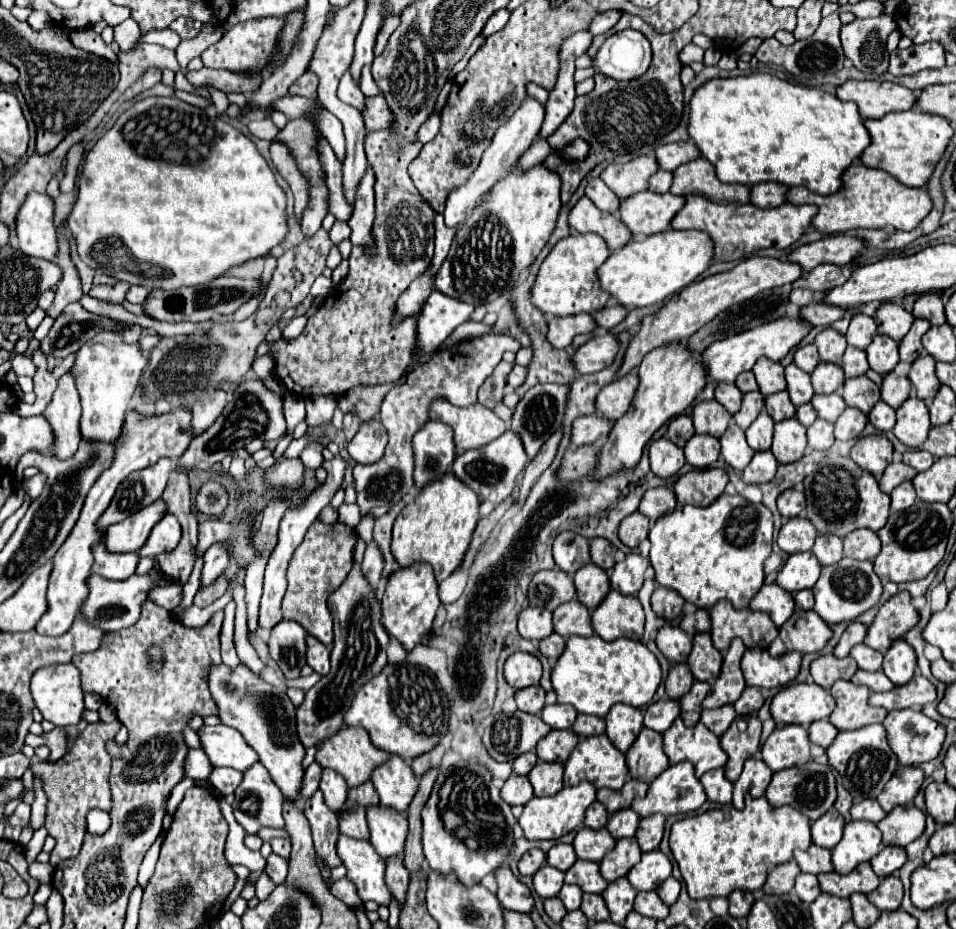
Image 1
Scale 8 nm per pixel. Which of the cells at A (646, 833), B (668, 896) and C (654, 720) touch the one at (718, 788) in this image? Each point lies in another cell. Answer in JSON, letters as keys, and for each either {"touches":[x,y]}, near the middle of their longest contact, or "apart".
{"A":"apart","B":"apart","C":"apart"}

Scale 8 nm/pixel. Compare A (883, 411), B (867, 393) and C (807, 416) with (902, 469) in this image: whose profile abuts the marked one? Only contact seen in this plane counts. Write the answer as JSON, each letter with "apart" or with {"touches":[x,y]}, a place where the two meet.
{"A":"apart","B":"apart","C":"apart"}

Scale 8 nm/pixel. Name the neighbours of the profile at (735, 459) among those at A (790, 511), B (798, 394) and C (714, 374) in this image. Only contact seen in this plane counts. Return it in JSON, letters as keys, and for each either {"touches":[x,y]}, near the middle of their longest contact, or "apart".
{"A":"apart","B":"apart","C":"apart"}

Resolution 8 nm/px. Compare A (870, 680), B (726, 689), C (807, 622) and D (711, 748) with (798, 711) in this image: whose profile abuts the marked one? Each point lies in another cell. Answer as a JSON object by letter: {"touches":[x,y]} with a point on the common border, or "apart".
{"A":"apart","B":"apart","C":"apart","D":"apart"}

